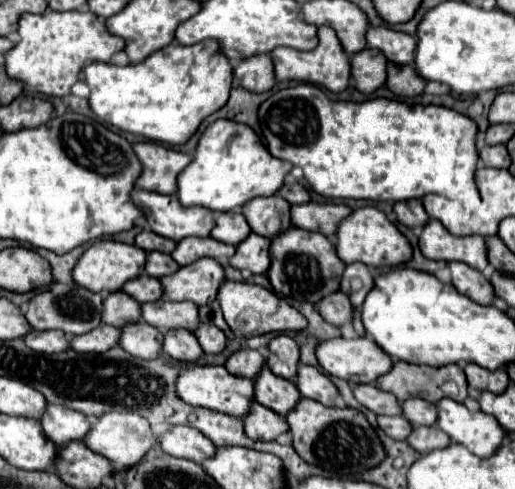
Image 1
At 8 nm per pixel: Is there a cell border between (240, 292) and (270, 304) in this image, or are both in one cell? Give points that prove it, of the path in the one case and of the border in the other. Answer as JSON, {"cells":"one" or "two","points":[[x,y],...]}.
{"cells":"one","points":[[268,306]]}

